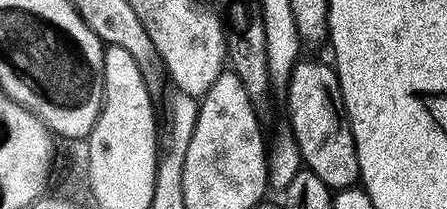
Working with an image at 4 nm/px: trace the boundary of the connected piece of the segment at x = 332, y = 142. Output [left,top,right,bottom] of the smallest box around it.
[284,60,360,192]

